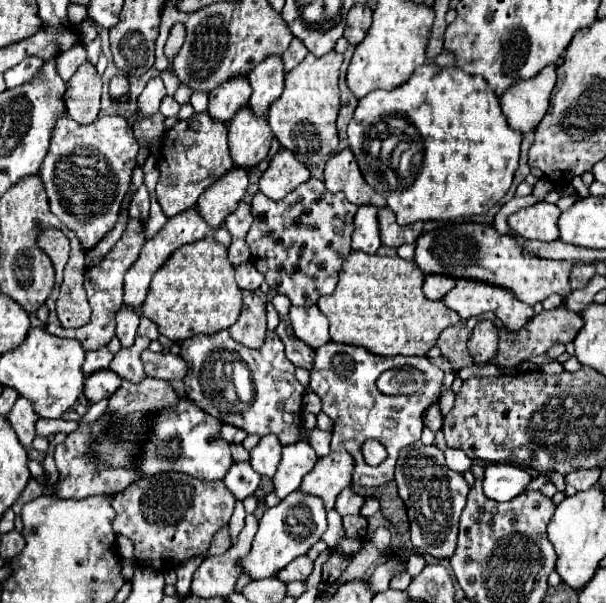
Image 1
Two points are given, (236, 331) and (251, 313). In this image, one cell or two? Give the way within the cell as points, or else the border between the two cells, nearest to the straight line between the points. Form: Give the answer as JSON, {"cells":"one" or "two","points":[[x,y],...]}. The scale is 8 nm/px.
{"cells":"one","points":[[242,321]]}

